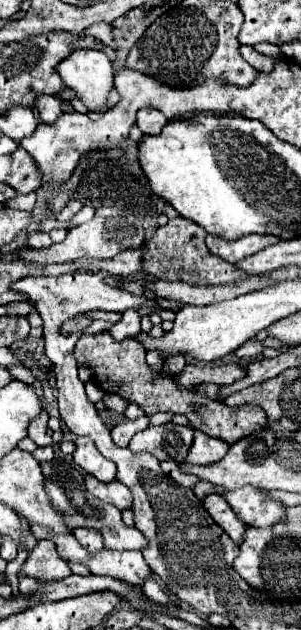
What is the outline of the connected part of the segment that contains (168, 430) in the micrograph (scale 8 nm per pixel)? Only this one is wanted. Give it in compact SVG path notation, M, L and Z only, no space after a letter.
M164 423L148 427L136 433L128 445L134 453L152 453L158 461L176 461L182 463L192 447L194 429L176 423Z

